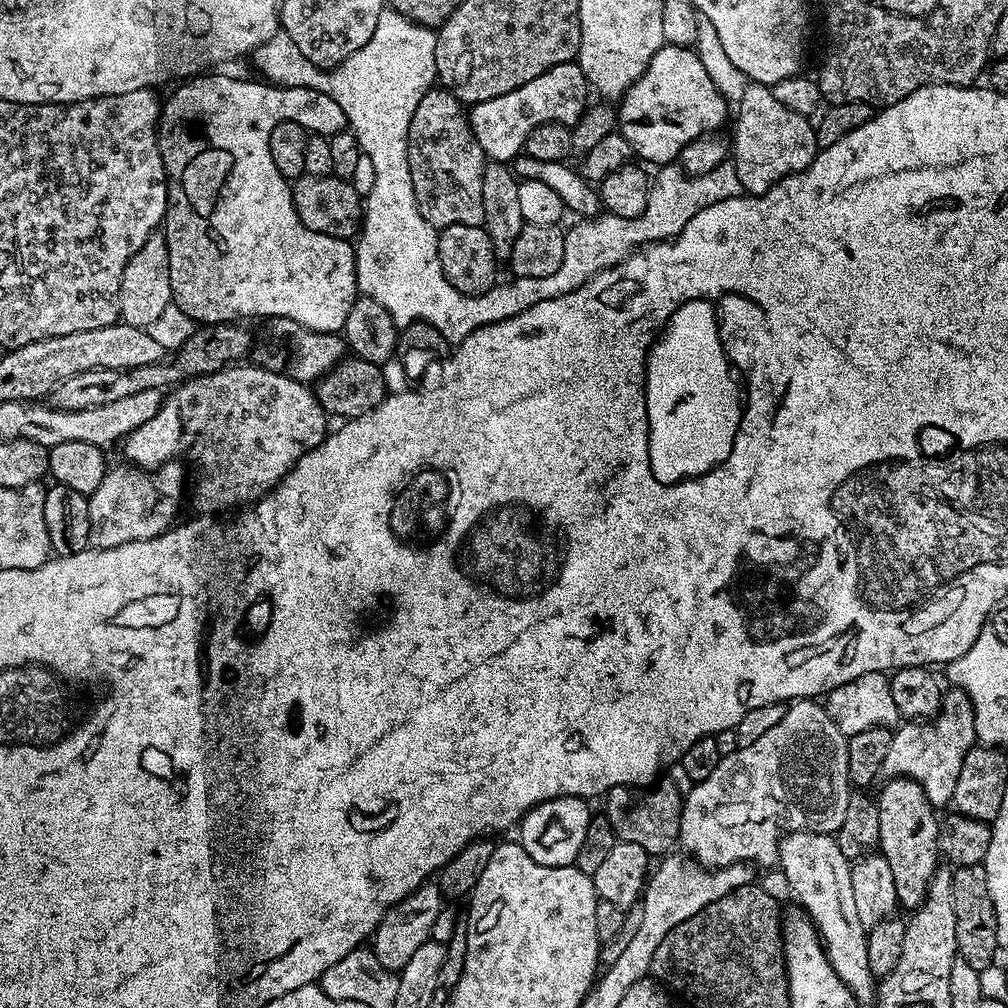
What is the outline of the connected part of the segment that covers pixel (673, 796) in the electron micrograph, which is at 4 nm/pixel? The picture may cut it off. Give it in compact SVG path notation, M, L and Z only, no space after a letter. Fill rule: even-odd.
M653 783L651 786L625 786L611 788L603 797L603 815L607 816L617 841L634 842L650 854L664 854L671 844L680 838L680 820L684 816L684 801L681 789L675 783ZM668 848L668 849L667 849Z

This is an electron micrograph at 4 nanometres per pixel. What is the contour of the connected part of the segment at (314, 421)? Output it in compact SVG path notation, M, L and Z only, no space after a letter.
M244 366L221 368L219 372L175 385L163 397L154 418L142 422L142 426L122 441L123 459L141 469L161 468L167 460L177 458L193 460L200 477L196 480L196 493L192 500L196 503L195 511L200 514L220 514L216 512L223 508L259 501L265 492L275 488L291 468L296 467L298 460L318 447L330 431L329 417L309 385L285 376L283 372L271 372L255 366L240 367Z

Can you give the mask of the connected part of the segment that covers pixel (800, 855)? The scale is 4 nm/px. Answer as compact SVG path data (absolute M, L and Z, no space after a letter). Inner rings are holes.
M792 830L785 836L788 837L781 839L778 844L778 868L780 864L789 890L796 895L795 903L807 912L815 924L824 943L824 953L828 955L830 966L834 966L838 978L846 982L861 1005L871 1005L878 992L878 980L872 975L870 961L866 958L868 934L862 922L858 922L854 890L850 887L852 864L846 854L838 850L835 835Z

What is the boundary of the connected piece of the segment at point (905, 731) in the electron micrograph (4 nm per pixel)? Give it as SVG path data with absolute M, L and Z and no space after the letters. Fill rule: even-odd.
M949 687L943 693L940 710L931 722L904 722L893 731L883 775L888 778L905 776L908 780L918 782L932 807L943 809L943 804L952 804L963 759L976 743L974 706L963 690Z

